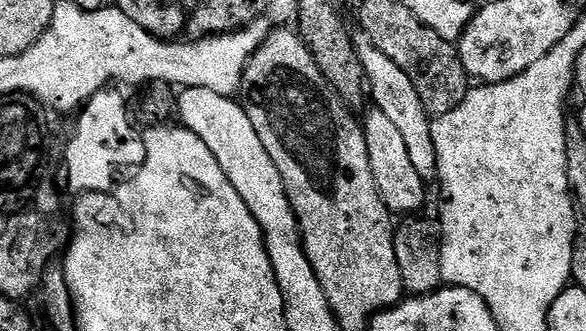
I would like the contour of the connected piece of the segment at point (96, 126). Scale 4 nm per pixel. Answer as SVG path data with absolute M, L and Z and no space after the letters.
M109 86L94 95L84 104L77 115L78 122L66 148L66 174L71 188L76 194L85 192L108 192L115 187L116 174L122 170L130 172L141 167L146 158L146 150L141 133L132 126L126 110L126 100L117 87Z

